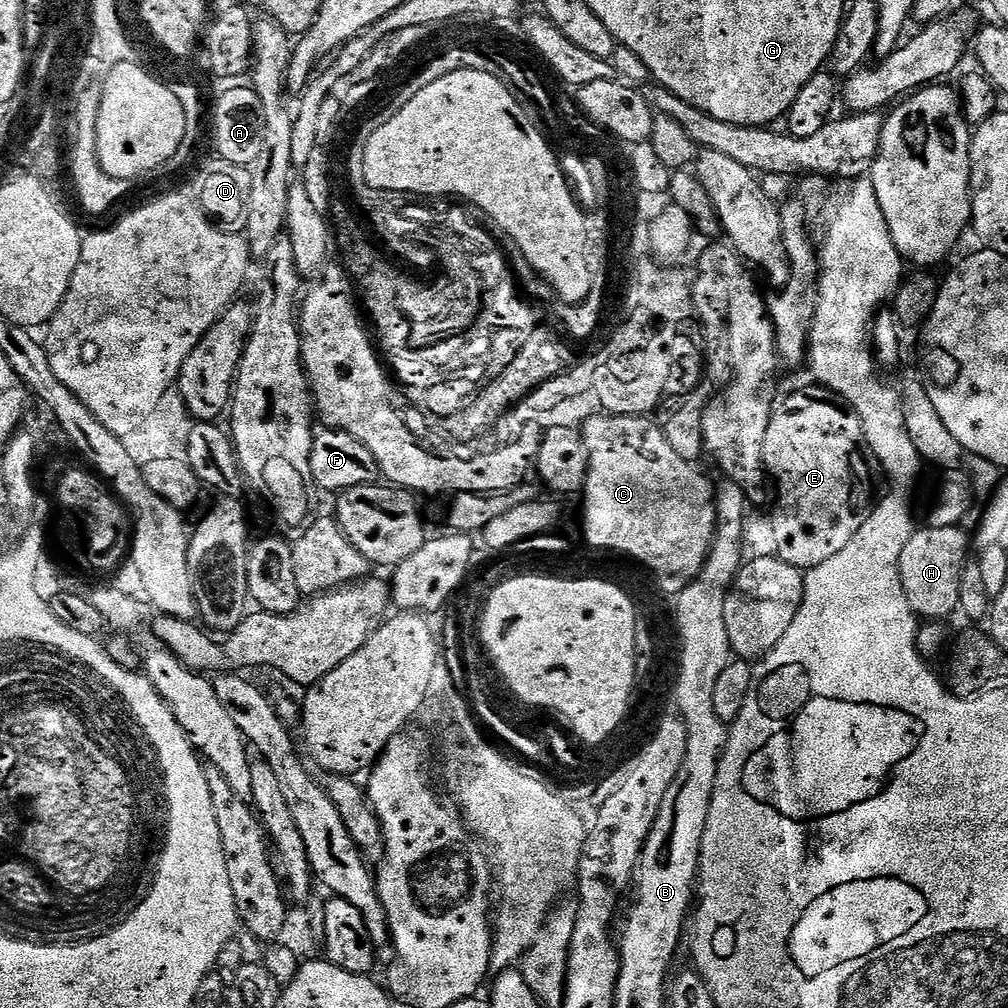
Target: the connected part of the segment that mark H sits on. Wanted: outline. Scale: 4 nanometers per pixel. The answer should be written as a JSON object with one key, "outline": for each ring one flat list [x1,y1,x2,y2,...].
{"outline":[[963,527,934,528,913,531,910,542,902,550,900,559,900,581,912,611,925,621,948,618,960,606,958,590,964,566,969,559,968,536]]}

